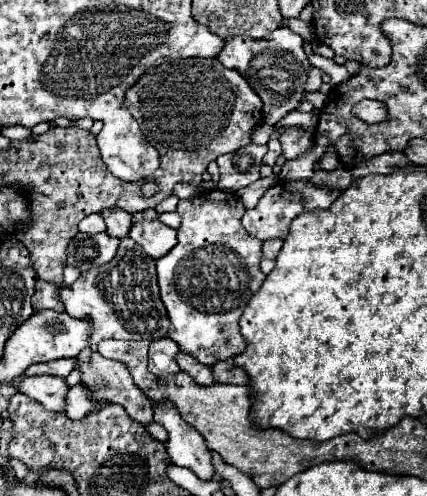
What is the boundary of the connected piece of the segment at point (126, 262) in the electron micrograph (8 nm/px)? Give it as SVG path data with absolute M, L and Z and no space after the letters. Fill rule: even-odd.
M132 238L120 240L118 254L112 262L104 264L96 276L94 272L84 272L72 286L62 286L60 300L70 316L86 316L94 322L90 344L98 344L106 338L152 342L168 336L170 322L156 282L156 264ZM134 248L136 254L132 254Z

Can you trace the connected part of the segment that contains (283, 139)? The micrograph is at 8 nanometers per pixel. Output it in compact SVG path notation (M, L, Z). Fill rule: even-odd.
M298 126L286 128L280 136L280 144L282 144L282 156L286 160L298 158L300 154L306 154L312 148L312 132Z

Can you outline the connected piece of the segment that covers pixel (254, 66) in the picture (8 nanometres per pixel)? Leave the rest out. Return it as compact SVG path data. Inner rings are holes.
M276 28L272 36L262 40L252 40L248 36L234 36L224 40L224 50L216 56L222 66L236 68L256 90L256 94L264 102L264 122L274 126L280 118L292 112L304 96L304 80L306 80L306 66L310 66L308 56L304 54L304 40L292 32L290 28Z

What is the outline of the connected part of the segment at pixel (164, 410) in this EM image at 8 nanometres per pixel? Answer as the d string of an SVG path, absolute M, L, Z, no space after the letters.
M164 398L162 402L154 402L154 400L150 402L154 406L154 422L158 422L168 430L166 452L170 462L176 466L190 468L200 480L210 480L214 472L202 434L196 428L186 426L184 418L172 406L170 400Z

